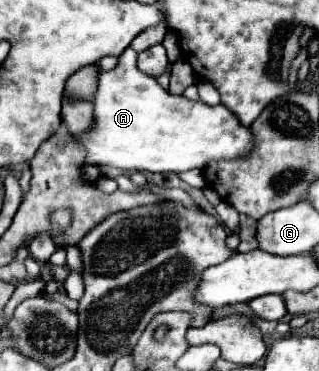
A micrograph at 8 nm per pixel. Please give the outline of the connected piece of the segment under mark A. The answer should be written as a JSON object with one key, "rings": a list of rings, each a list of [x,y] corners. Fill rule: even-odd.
{"rings":[[[132,48],[122,52],[116,68],[100,72],[98,88],[90,102],[94,106],[92,124],[86,132],[72,138],[86,150],[88,164],[94,166],[116,166],[136,172],[184,172],[204,168],[212,160],[232,160],[232,156],[240,156],[250,150],[250,128],[242,128],[230,110],[226,110],[222,104],[206,106],[202,102],[190,102],[184,96],[172,96],[154,78],[138,70],[136,52]]]}

